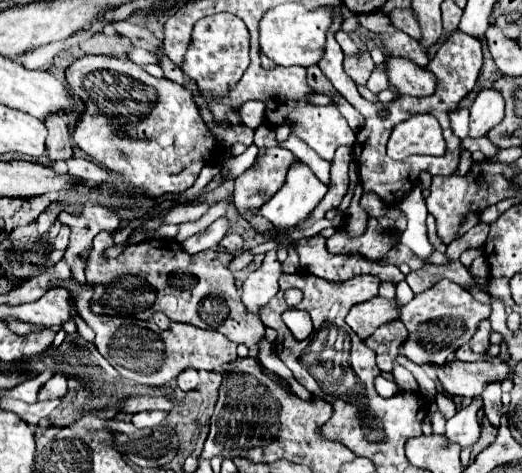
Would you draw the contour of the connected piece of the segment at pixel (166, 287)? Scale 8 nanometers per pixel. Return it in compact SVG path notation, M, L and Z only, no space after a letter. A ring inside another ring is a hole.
M99 233L93 239L93 251L85 267L87 285L93 287L93 297L89 301L93 313L147 321L155 311L163 311L175 323L213 329L237 345L247 345L249 357L259 363L259 341L265 335L265 325L259 315L247 311L241 301L233 283L233 273L227 269L233 255L221 251L185 255L175 239L153 239L127 247L125 253L109 259L105 257L109 243L111 235Z

